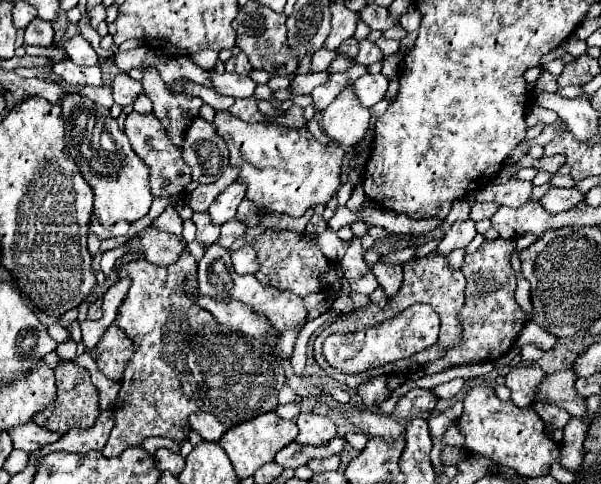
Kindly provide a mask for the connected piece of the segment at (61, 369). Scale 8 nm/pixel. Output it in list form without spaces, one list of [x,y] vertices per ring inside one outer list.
[[[74,361],[60,363],[56,367],[56,387],[58,387],[56,403],[52,407],[44,409],[40,415],[36,415],[34,423],[40,427],[46,427],[50,431],[60,431],[60,433],[68,433],[70,429],[92,427],[92,423],[98,417],[98,391],[92,385],[88,371]]]

